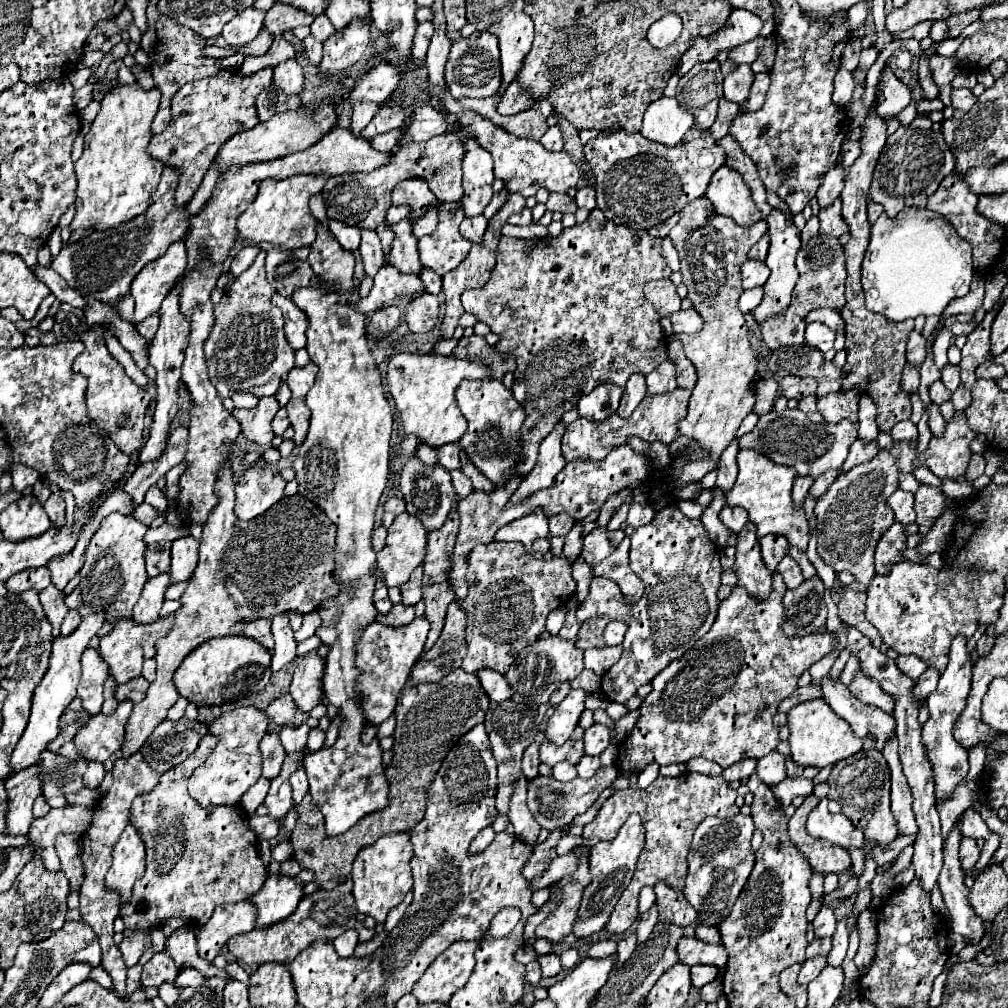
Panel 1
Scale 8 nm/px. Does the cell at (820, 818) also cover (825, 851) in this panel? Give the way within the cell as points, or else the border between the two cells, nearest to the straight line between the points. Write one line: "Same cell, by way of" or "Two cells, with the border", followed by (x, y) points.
Two cells, with the border (820, 800), (816, 809), (812, 810), (812, 813), (808, 816), (806, 822), (808, 834), (814, 838), (821, 838), (823, 841), (837, 844), (845, 849)

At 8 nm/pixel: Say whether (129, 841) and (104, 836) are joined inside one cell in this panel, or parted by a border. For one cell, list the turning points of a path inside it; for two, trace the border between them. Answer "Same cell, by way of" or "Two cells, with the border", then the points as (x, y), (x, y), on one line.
Two cells, with the border (105, 877), (110, 866), (112, 866), (114, 846), (116, 842), (119, 842), (120, 836), (124, 833), (129, 823)

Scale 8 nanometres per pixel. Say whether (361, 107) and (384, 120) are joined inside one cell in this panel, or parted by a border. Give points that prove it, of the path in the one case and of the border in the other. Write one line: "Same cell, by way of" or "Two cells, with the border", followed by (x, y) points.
Two cells, with the border (360, 137), (360, 132), (372, 121), (376, 112), (380, 109), (380, 105)

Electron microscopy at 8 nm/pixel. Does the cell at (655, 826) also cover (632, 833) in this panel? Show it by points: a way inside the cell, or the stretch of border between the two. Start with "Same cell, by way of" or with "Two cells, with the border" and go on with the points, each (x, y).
Two cells, with the border (600, 841), (609, 842), (616, 838), (620, 828), (630, 817), (630, 814), (638, 813), (645, 828), (645, 846), (642, 852), (640, 852), (634, 873)

